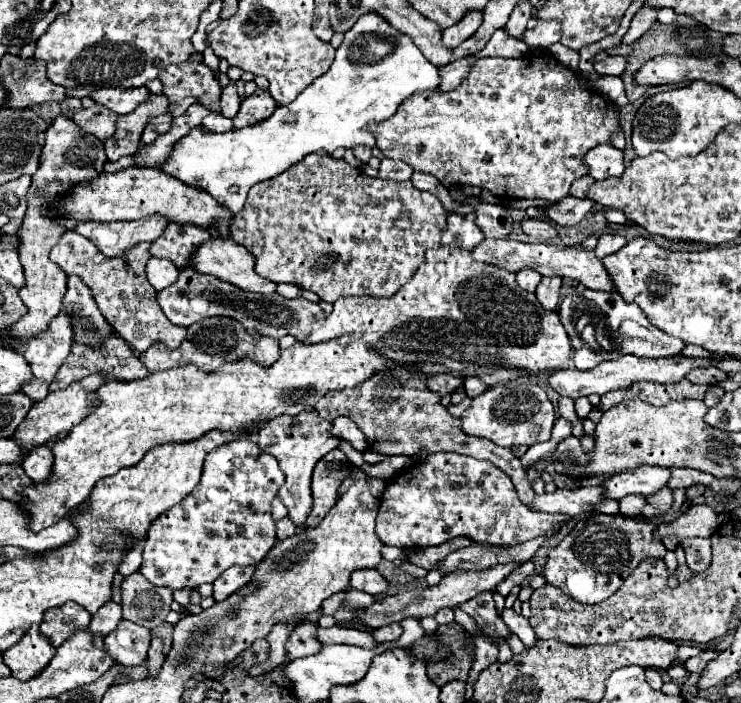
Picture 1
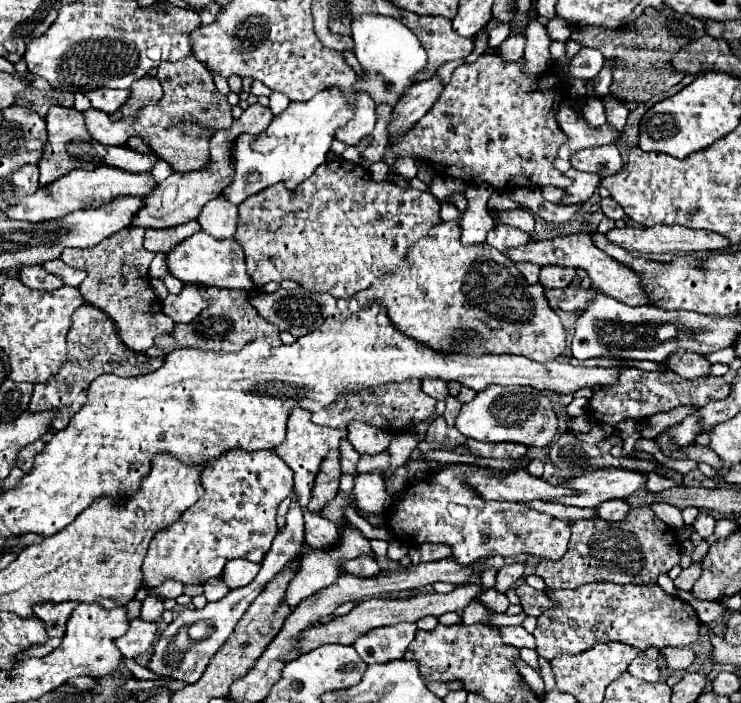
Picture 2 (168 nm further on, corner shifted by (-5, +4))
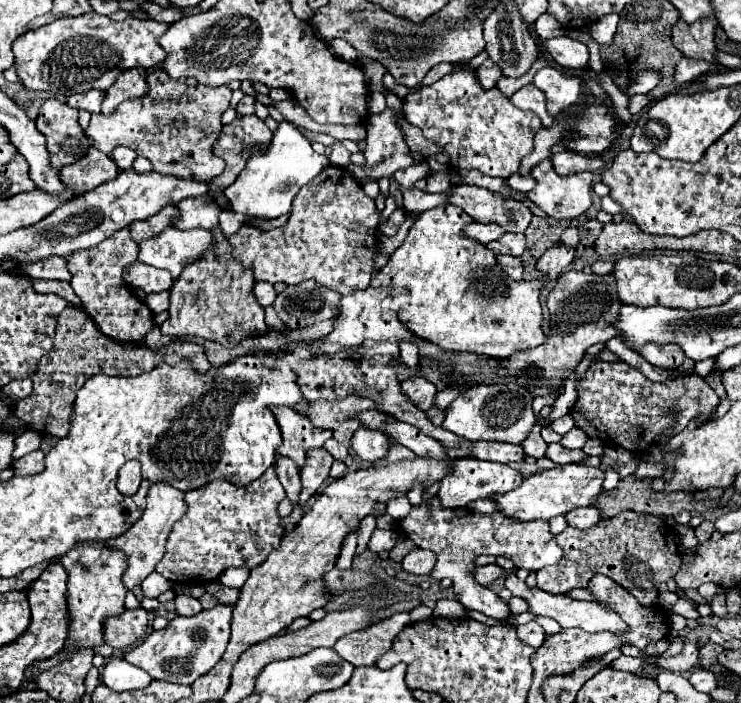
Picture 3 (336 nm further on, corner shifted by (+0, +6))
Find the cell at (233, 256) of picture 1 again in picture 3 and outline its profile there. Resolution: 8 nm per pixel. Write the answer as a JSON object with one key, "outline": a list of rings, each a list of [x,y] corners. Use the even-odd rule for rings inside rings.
{"outline":[[[167,228],[163,230],[159,236],[155,238],[149,238],[145,242],[139,244],[139,260],[147,266],[153,266],[153,268],[163,268],[163,270],[169,270],[173,280],[179,278],[181,270],[199,260],[203,256],[203,252],[215,248],[215,240],[213,240],[213,234],[207,232],[207,230],[179,230],[179,228]]]}

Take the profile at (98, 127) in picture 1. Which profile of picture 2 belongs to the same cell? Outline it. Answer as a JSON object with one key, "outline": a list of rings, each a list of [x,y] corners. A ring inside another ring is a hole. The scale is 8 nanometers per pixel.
{"outline":[[[186,56],[178,62],[164,62],[158,66],[160,84],[164,88],[164,96],[156,104],[148,104],[138,110],[136,118],[122,118],[112,122],[108,114],[102,110],[90,108],[84,112],[86,130],[94,140],[104,146],[124,146],[132,136],[140,136],[152,154],[160,160],[166,160],[174,172],[190,172],[204,170],[208,166],[208,142],[214,132],[232,126],[230,104],[224,94],[220,94],[214,86],[212,74],[204,70],[204,66],[196,64],[192,56]]]}

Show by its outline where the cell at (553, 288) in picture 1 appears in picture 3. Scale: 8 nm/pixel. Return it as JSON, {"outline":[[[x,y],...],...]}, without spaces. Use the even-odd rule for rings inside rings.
{"outline":[[[557,244],[557,246],[549,248],[549,250],[539,258],[537,270],[541,272],[543,278],[555,282],[555,280],[561,276],[561,272],[571,264],[573,252],[575,252],[573,248],[563,246],[563,244]]]}

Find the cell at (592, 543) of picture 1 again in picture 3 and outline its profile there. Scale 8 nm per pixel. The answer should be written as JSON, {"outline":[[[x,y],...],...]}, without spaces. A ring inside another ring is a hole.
{"outline":[[[621,512],[619,516],[605,518],[601,524],[579,530],[567,526],[557,544],[563,548],[563,558],[555,566],[541,568],[537,574],[537,586],[551,594],[565,594],[573,588],[585,588],[593,574],[605,574],[629,590],[641,604],[657,604],[657,586],[667,582],[681,568],[679,546],[675,532],[663,526],[661,516],[643,516],[637,512]]]}

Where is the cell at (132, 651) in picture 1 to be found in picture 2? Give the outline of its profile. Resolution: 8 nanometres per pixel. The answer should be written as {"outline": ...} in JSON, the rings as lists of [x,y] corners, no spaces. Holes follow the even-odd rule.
{"outline":[[[140,618],[130,620],[130,628],[124,636],[116,638],[116,648],[122,652],[126,658],[136,658],[144,652],[150,650],[150,646],[156,640],[156,624],[154,622],[144,622]]]}

